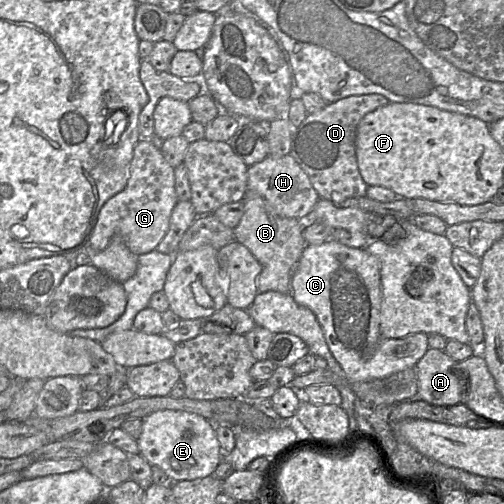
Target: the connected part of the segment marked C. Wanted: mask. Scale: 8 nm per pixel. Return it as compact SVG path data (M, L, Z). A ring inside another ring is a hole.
M335 240L306 245L291 278L291 294L297 304L315 314L349 385L414 368L429 349L428 334L424 332L393 339L383 339L379 334L380 262L365 248L348 247Z

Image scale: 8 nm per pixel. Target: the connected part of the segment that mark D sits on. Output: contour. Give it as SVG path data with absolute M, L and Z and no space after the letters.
M376 93L349 96L308 114L295 129L290 154L308 175L320 199L336 202L366 196L368 185L359 172L356 158L357 128L366 114L388 103L385 96Z

